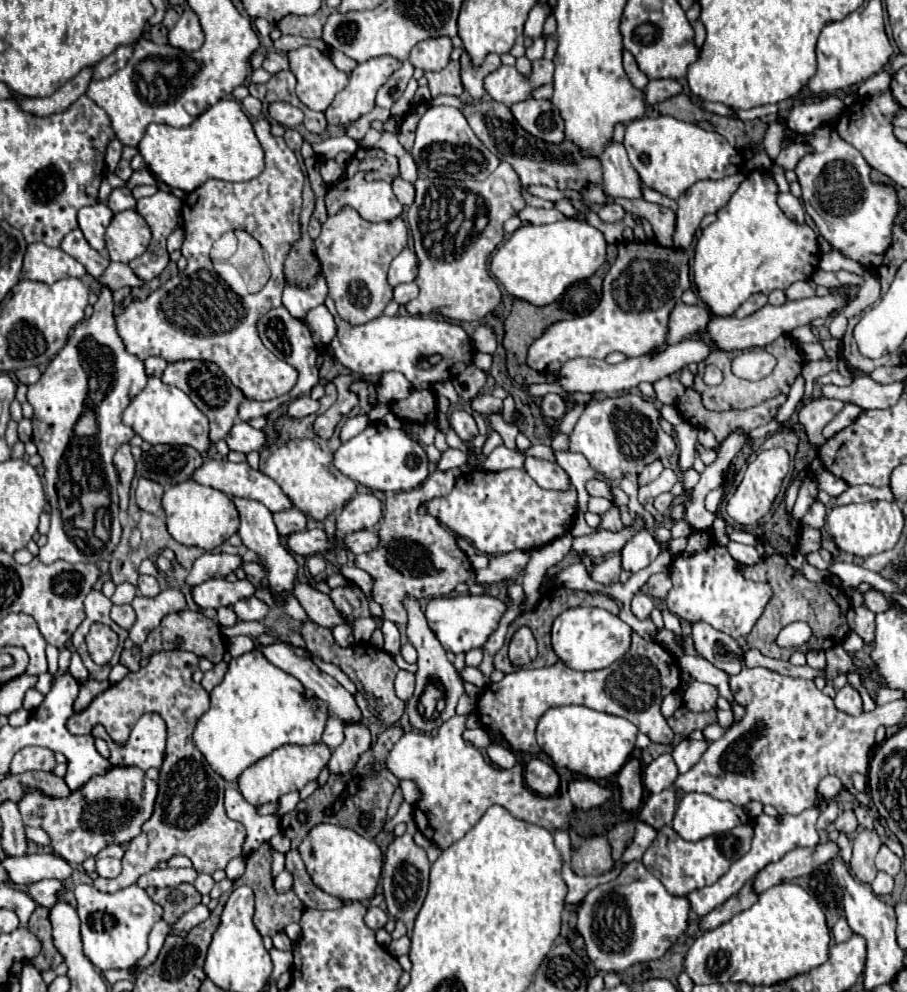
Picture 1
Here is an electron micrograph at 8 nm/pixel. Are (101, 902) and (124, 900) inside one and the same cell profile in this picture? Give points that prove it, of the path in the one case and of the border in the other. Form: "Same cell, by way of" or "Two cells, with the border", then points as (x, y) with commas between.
Same cell, by way of (102, 901)

